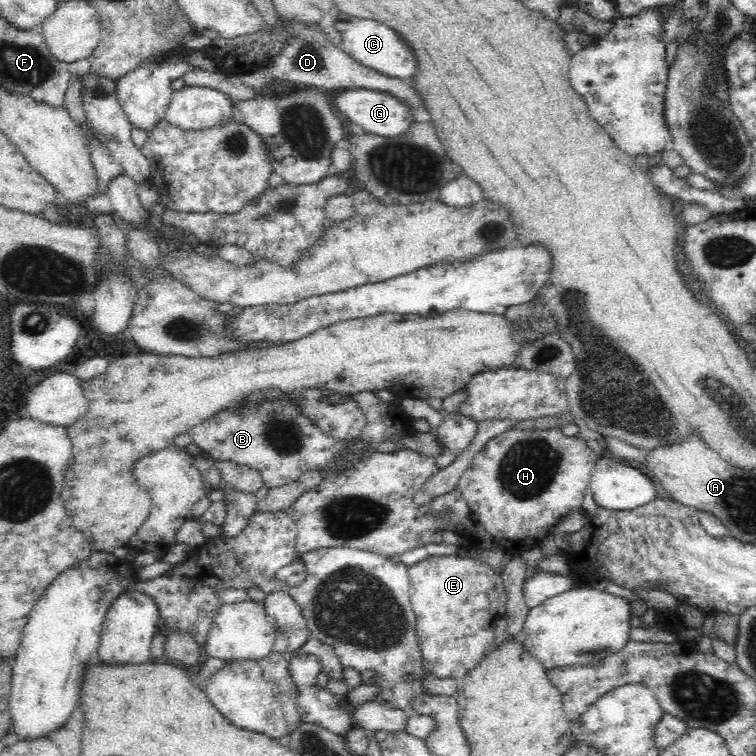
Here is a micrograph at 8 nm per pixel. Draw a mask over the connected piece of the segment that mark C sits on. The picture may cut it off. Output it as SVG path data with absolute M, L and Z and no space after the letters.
M350 18L333 24L341 34L339 47L362 66L371 68L387 77L406 79L416 72L416 58L407 42L389 26L364 18Z

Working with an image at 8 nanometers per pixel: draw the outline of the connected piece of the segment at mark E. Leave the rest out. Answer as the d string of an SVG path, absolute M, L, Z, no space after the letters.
M429 556L408 567L411 584L410 602L416 615L417 639L422 649L426 674L435 678L452 678L458 682L485 658L494 641L496 619L505 616L507 592L502 575L491 566L469 556Z

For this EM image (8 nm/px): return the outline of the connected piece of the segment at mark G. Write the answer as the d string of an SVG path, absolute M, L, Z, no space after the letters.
M344 89L334 94L332 98L336 98L331 100L336 113L344 120L362 127L368 134L400 136L400 134L406 134L406 130L410 130L412 122L415 121L408 103L390 93L374 89Z

